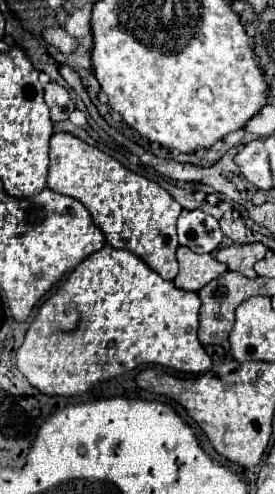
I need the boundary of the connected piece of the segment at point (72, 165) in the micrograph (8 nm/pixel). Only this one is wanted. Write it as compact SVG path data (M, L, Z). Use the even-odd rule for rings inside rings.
M69 132L53 134L49 156L48 188L79 200L113 248L129 250L163 280L173 280L177 276L179 266L175 250L179 248L179 242L175 222L183 208L167 190L163 190L157 182L123 168L115 158Z

